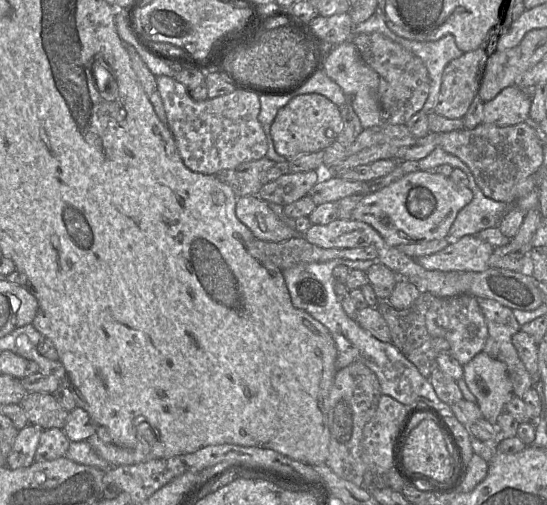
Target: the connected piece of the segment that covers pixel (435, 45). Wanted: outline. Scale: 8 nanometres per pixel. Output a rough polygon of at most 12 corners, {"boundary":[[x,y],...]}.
{"boundary":[[451,35],[427,42],[395,36],[423,61],[430,79],[420,111],[432,112],[444,68],[463,53]]}

